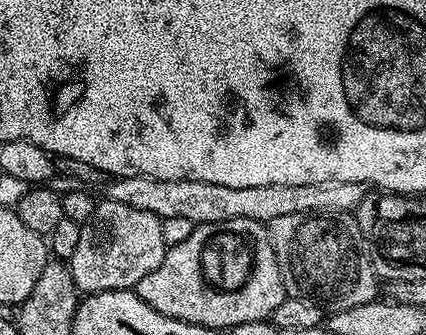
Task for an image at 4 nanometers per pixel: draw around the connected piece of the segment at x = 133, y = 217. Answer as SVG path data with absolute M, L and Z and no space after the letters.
M108 198L102 201L102 203L98 202L96 206L94 206L92 217L81 224L81 231L75 237L74 243L77 244L74 245L73 252L70 253L69 259L67 258L69 273L74 279L74 285L76 285L78 292L84 293L85 295L97 295L101 291L127 291L136 288L137 283L143 281L143 277L147 277L147 273L151 273L151 269L159 269L159 265L163 261L163 257L167 250L165 235L167 236L167 231L163 226L163 220L155 213L147 213L143 209L131 209L131 205L123 205L119 201L111 201Z

